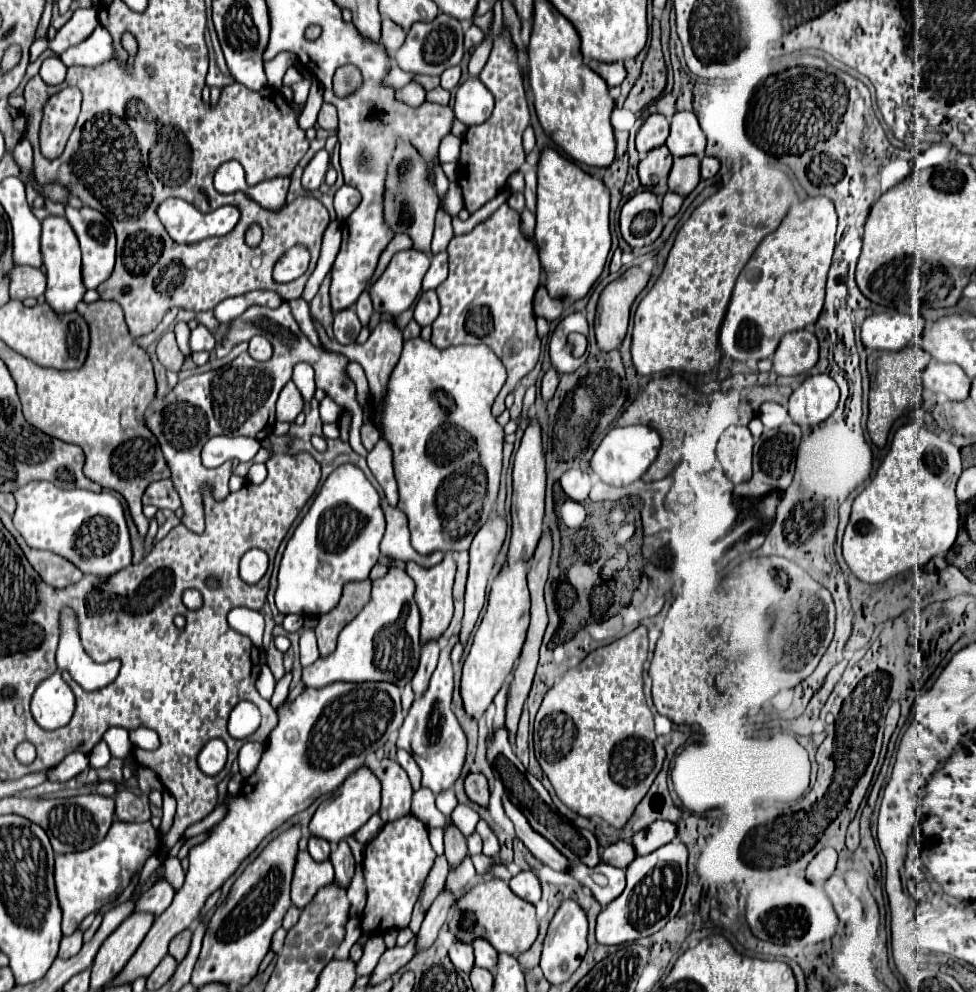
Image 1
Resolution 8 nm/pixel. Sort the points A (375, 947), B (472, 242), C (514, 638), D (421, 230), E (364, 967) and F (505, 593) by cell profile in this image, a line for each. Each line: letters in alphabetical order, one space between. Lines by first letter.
A E
B
C F
D

